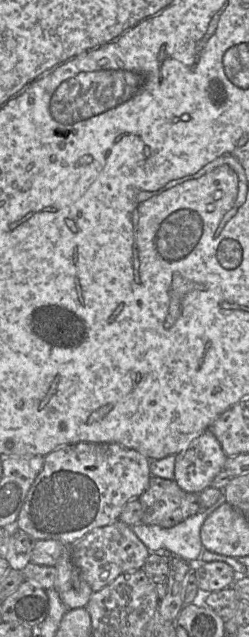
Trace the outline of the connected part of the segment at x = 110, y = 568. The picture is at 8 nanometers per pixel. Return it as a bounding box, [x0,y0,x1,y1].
[69,520,150,592]

